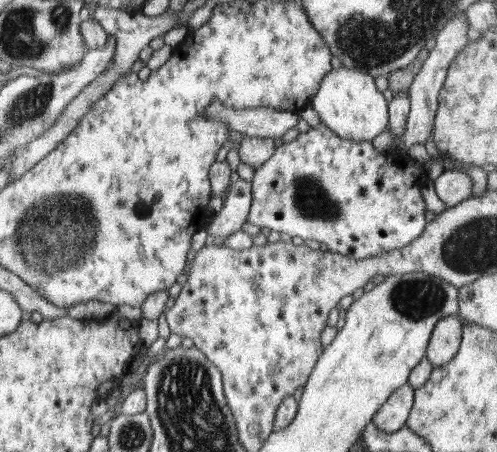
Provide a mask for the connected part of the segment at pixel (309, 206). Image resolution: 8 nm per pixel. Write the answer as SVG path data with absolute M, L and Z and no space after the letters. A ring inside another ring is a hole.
M322 122L307 132L299 133L293 142L279 142L273 157L255 169L248 222L291 237L317 240L326 244L330 251L352 259L380 256L407 246L424 232L426 204L421 198L421 190L429 180L427 174L423 176L421 172L425 167L425 164L415 164L415 160L402 152L396 155L379 153L371 141L359 143L339 138Z

